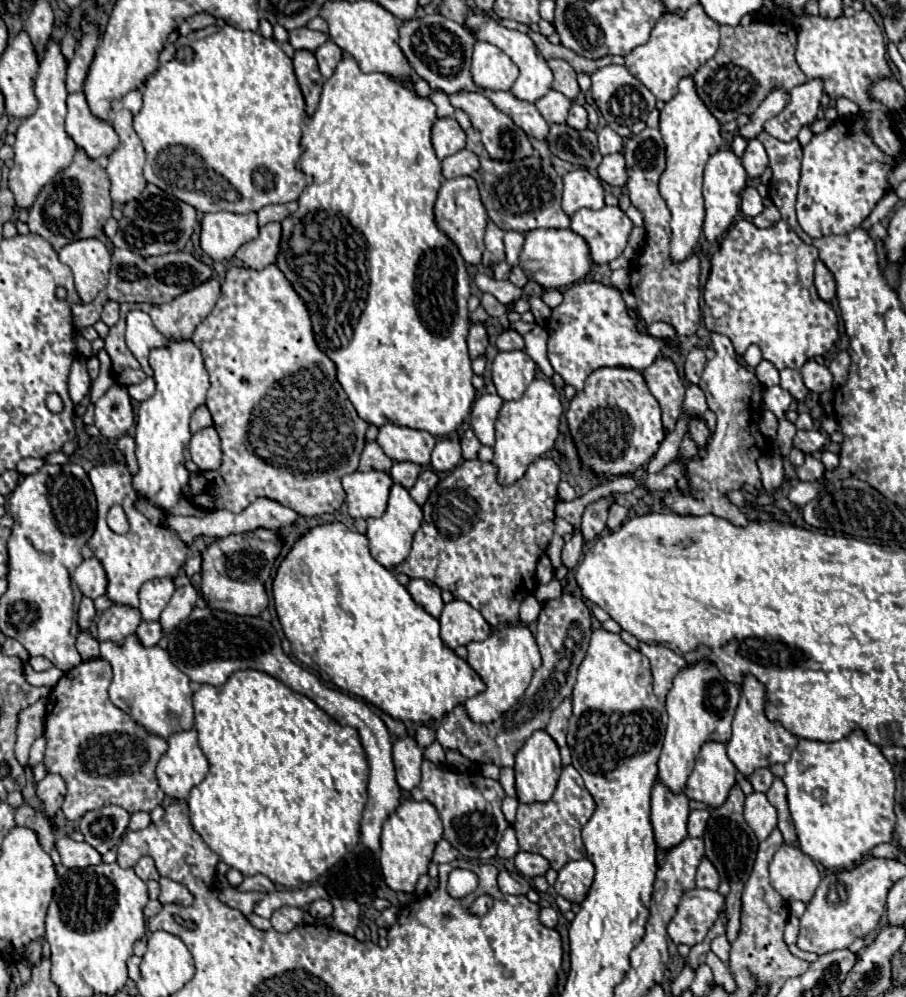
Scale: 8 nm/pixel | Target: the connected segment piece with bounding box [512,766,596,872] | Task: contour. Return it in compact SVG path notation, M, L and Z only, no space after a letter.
M566 766L560 774L558 788L548 802L518 806L518 814L516 814L512 828L516 830L520 850L536 852L536 854L544 856L556 872L572 860L586 858L586 850L584 850L580 832L582 832L582 826L590 820L594 808L596 808L594 798L586 790L580 774L576 772L574 766Z

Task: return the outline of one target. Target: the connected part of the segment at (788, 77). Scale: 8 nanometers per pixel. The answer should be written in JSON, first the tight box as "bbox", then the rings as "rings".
{"bbox":[694,22,806,124],"rings":[[[750,22],[748,26],[720,26],[720,34],[718,52],[694,74],[698,96],[720,124],[736,120],[740,112],[748,116],[754,114],[756,106],[760,106],[774,88],[790,92],[794,86],[806,82],[804,72],[794,60],[794,26]]]}

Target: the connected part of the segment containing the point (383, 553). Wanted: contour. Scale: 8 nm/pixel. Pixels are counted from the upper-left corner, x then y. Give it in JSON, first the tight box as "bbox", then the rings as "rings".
{"bbox":[366,484,422,570],"rings":[[[394,484],[390,490],[390,500],[388,500],[388,508],[386,508],[384,516],[368,518],[366,522],[368,522],[366,536],[370,540],[370,552],[372,552],[374,560],[380,562],[386,570],[394,570],[410,554],[412,538],[422,524],[422,508],[412,500],[412,496],[408,494],[408,490],[404,490],[404,486]]]}

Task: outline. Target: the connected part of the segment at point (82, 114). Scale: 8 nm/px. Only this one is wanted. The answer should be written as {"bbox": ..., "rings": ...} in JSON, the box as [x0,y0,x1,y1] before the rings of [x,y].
{"bbox":[66,92,120,160],"rings":[[[82,92],[68,96],[66,134],[74,140],[78,150],[82,150],[92,160],[110,156],[120,144],[110,122],[100,122],[98,118],[92,118],[92,112],[88,110]]]}

